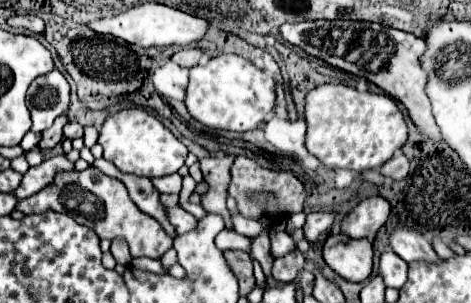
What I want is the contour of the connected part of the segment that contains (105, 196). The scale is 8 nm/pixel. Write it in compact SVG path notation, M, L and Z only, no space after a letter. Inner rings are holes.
M88 167L84 171L76 171L76 169L74 171L58 171L50 185L46 185L32 197L18 201L16 209L22 211L24 215L42 213L44 209L54 209L58 213L66 213L72 219L78 219L78 223L90 227L100 239L114 239L114 237L126 239L126 243L130 245L132 257L160 259L172 247L172 237L162 229L162 225L154 217L142 213L132 203L124 183L104 175L96 167Z

